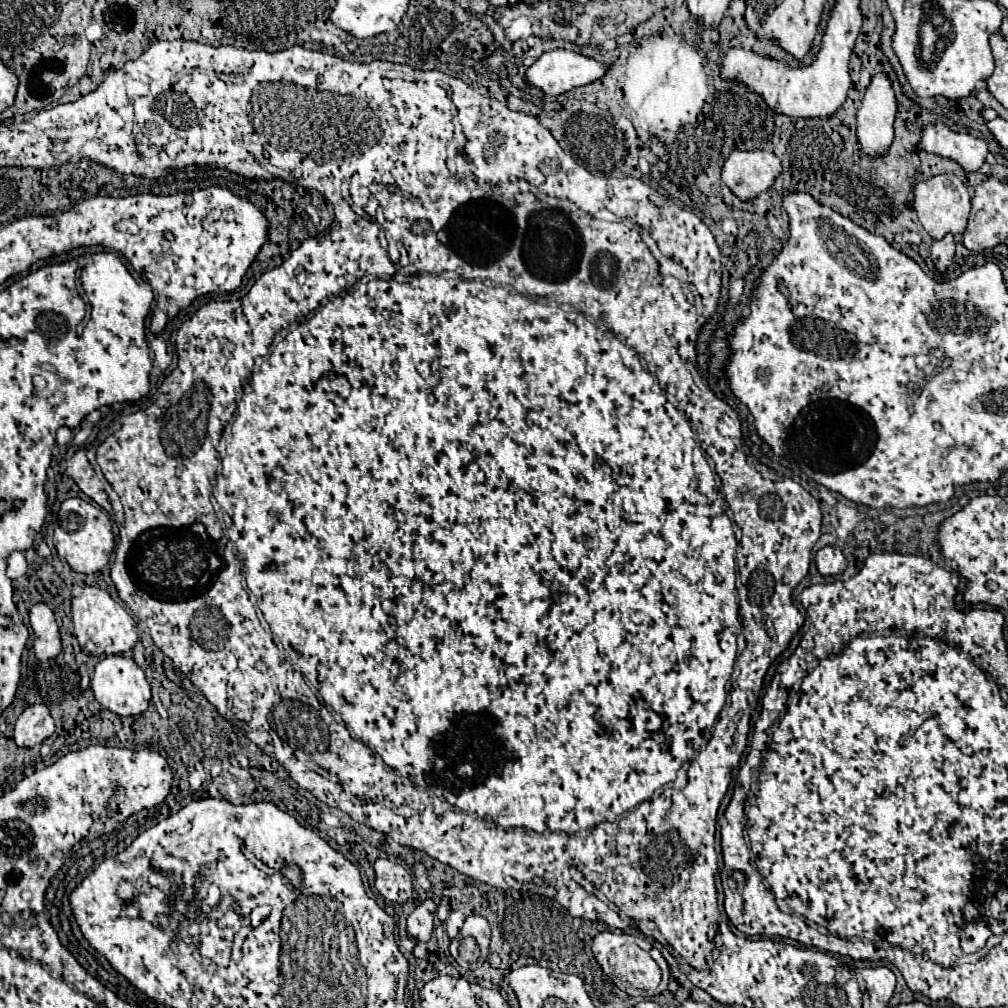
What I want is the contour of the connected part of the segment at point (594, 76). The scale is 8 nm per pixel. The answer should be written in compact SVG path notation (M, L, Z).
M573 50L545 52L529 70L527 80L545 94L563 94L575 86L591 84L607 74L609 66Z

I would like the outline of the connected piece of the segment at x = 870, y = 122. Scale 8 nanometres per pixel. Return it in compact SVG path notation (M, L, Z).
M885 72L871 78L857 112L857 138L861 150L871 156L885 154L893 142L897 98Z

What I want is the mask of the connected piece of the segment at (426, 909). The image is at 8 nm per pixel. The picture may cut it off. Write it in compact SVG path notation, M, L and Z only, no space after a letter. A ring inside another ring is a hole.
M425 900L421 902L413 912L411 916L407 918L407 932L421 940L421 942L429 942L431 940L431 934L433 934L433 922L435 922L435 910L437 910L437 904L433 900Z

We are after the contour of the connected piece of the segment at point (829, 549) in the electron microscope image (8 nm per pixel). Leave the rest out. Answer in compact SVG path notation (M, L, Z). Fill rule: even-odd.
M825 546L815 554L815 564L817 570L823 576L835 576L841 574L847 568L847 560L843 556L843 552L837 546Z

